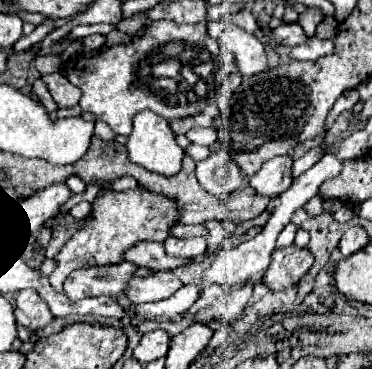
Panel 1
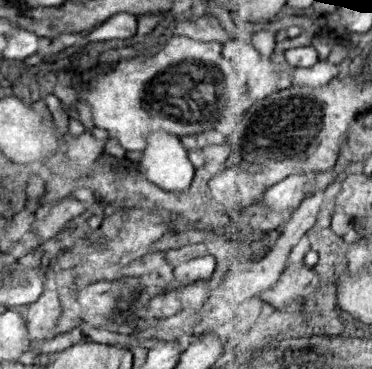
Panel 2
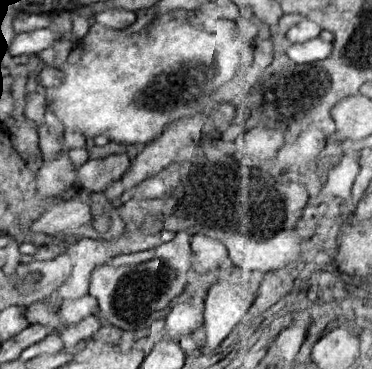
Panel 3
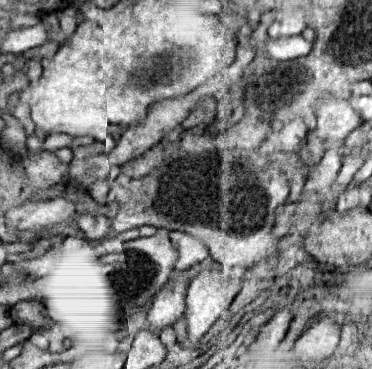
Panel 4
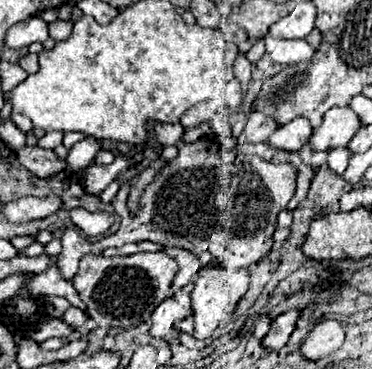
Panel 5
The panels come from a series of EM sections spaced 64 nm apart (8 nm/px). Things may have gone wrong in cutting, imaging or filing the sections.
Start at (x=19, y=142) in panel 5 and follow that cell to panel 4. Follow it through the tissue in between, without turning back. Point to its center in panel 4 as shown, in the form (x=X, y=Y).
(x=16, y=131)

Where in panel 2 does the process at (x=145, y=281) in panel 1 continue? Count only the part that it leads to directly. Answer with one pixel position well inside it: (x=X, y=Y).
(x=164, y=306)

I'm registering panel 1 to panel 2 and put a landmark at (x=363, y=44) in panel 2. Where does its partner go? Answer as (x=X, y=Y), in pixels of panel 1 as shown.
(x=349, y=21)

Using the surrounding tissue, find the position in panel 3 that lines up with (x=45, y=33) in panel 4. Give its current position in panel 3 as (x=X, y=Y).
(x=58, y=34)

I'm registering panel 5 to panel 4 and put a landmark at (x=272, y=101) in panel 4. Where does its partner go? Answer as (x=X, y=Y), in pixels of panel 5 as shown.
(x=276, y=105)

